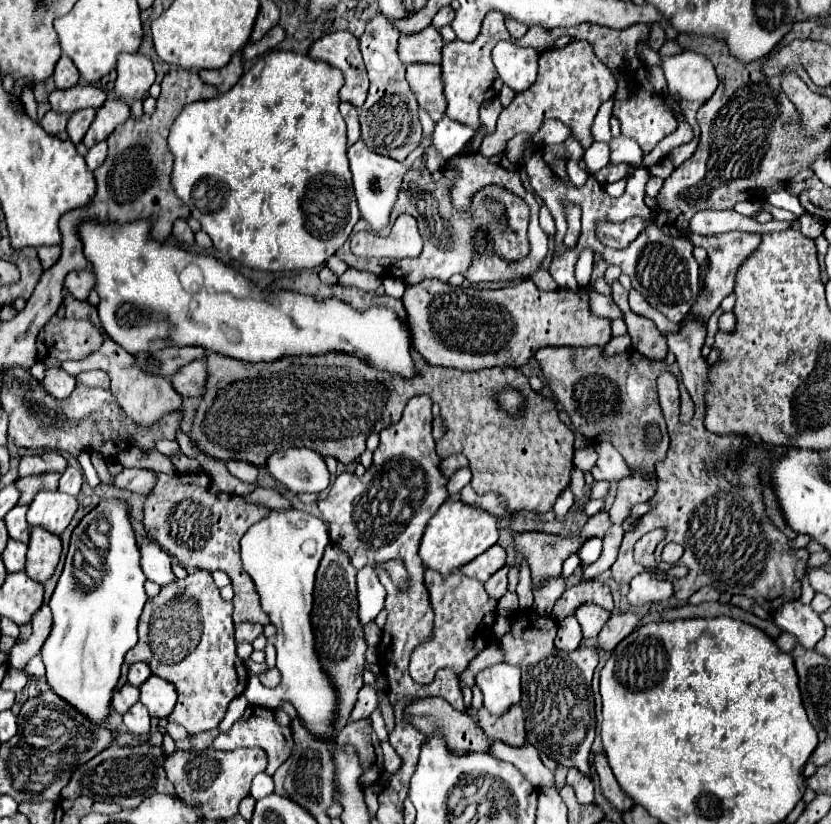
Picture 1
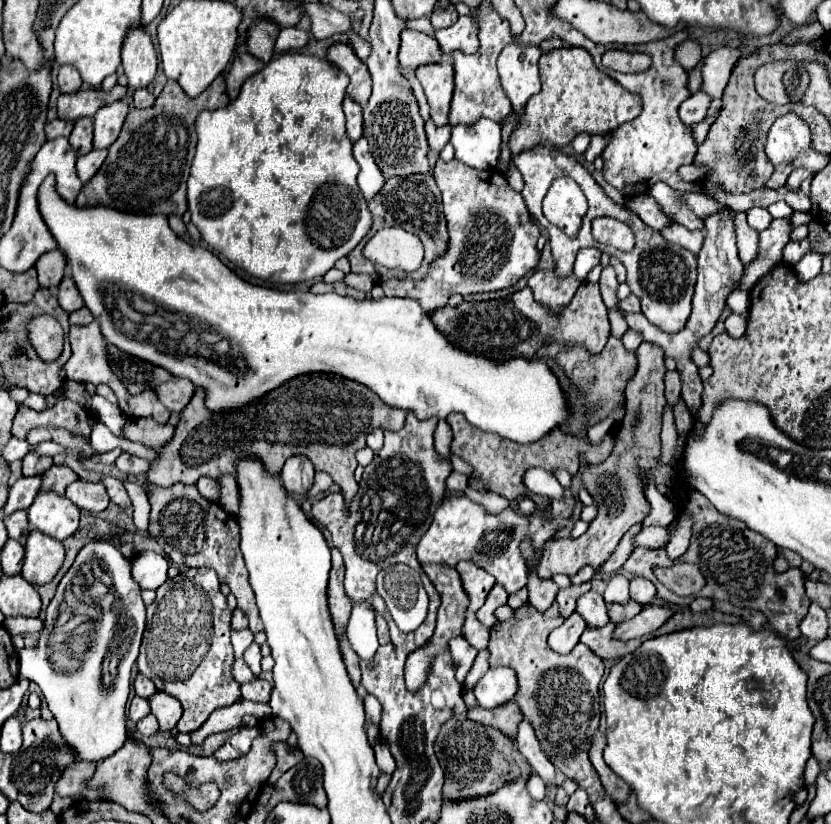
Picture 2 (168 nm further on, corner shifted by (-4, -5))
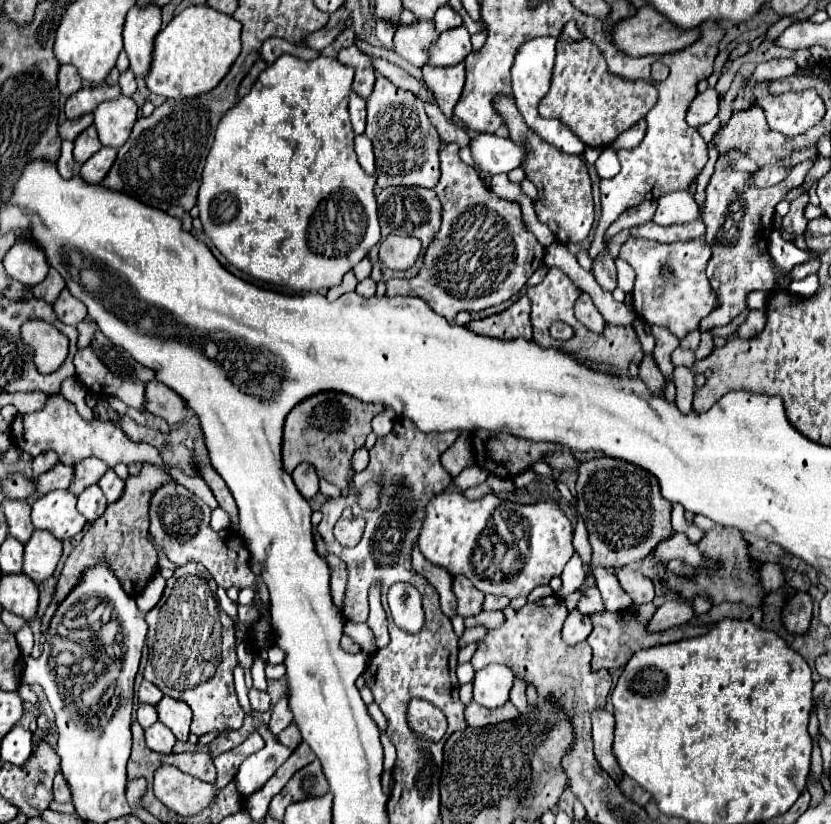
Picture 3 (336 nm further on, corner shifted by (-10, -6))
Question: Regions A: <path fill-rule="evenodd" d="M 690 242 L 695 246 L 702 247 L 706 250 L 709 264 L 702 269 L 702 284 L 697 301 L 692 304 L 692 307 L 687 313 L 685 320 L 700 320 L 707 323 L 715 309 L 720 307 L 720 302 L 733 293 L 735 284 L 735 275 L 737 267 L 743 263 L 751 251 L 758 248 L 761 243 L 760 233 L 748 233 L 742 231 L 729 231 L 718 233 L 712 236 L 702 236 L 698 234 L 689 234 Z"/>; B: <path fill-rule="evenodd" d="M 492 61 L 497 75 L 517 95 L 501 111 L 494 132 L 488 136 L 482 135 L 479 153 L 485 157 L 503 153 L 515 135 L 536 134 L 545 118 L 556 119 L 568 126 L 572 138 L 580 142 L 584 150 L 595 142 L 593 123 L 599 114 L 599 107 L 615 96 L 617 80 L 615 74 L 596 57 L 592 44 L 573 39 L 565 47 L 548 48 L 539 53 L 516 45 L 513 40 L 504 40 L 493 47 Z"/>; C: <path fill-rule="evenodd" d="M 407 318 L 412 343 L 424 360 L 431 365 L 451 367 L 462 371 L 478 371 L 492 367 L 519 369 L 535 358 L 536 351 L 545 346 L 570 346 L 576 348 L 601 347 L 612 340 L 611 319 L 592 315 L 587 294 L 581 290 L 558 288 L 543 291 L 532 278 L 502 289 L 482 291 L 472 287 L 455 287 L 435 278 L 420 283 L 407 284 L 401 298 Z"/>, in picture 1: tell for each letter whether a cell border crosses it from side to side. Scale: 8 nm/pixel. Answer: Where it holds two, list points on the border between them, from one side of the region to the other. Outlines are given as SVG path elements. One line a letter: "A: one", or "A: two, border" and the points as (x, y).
A: one
B: two, border (540, 53), (537, 61), (536, 78), (528, 88), (517, 93)
C: one

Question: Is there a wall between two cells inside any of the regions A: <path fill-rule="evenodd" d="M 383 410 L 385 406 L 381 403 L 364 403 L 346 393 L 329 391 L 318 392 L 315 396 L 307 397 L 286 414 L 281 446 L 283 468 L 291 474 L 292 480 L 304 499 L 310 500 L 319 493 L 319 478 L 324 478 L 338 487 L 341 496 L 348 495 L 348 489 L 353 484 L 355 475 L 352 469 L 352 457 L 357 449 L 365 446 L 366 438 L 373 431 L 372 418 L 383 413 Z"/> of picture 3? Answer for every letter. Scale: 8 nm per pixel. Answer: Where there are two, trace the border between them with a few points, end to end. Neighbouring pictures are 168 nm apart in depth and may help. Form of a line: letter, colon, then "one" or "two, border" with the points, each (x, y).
A: two, border (290, 473), (299, 463), (307, 461), (319, 477)

